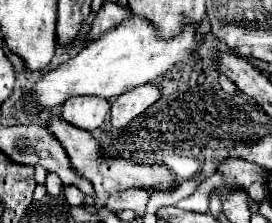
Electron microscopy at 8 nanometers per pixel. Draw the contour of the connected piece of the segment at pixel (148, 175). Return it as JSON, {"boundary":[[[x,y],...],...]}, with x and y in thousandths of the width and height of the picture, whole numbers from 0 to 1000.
{"boundary":[[[184,525],[176,578],[191,578],[191,605],[235,650],[265,749],[294,767],[338,830],[346,830],[346,928],[390,928],[390,901],[412,865],[478,848],[478,839],[522,839],[522,848],[574,848],[574,857],[610,857],[640,830],[640,785],[625,776],[618,749],[603,740],[500,740],[485,722],[463,722],[456,704],[412,704],[390,695],[368,659],[368,632],[346,623],[324,587],[265,570],[257,552],[235,552],[221,525]]]}

